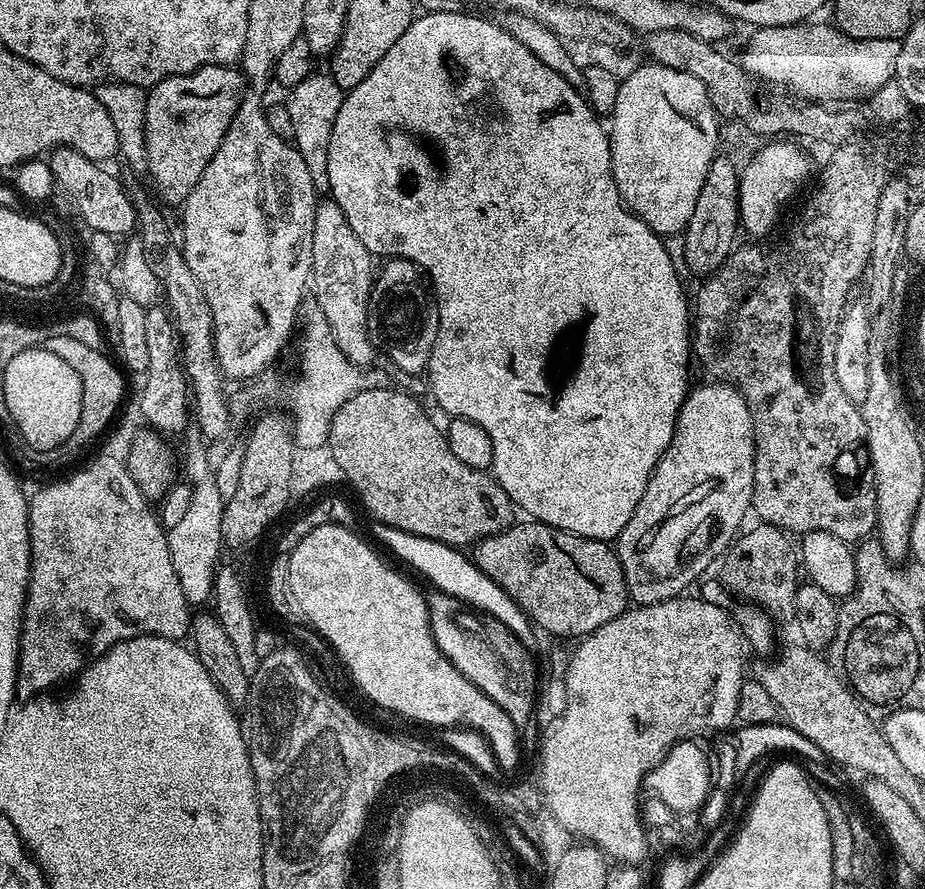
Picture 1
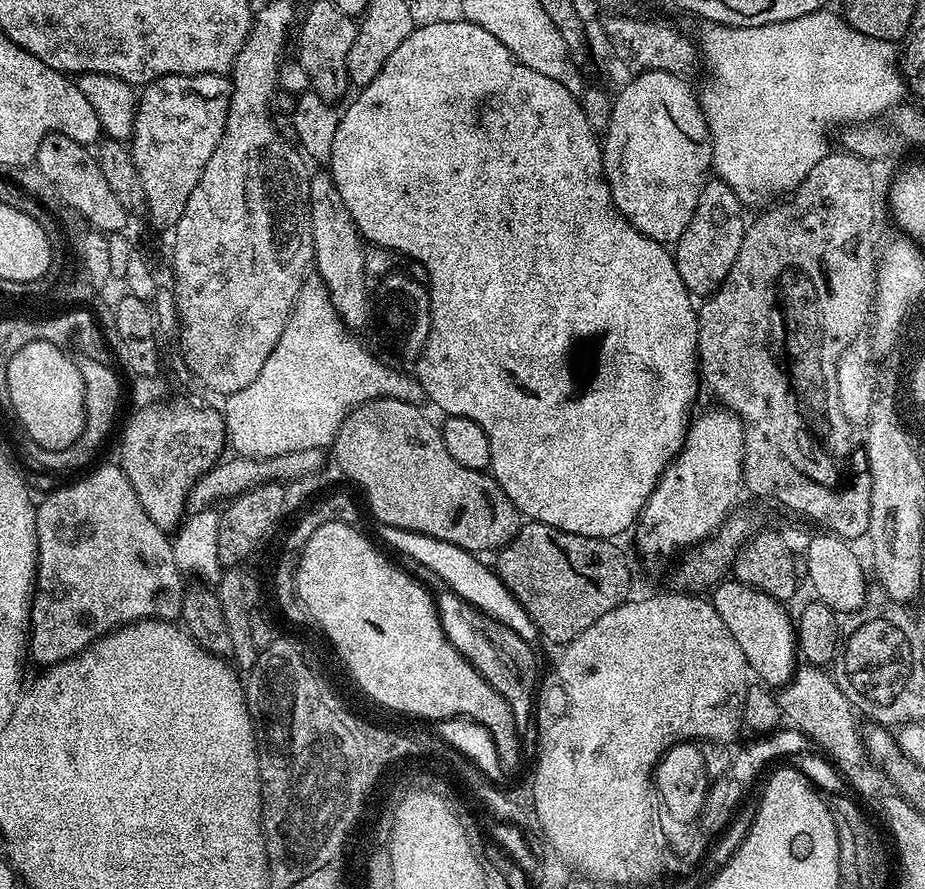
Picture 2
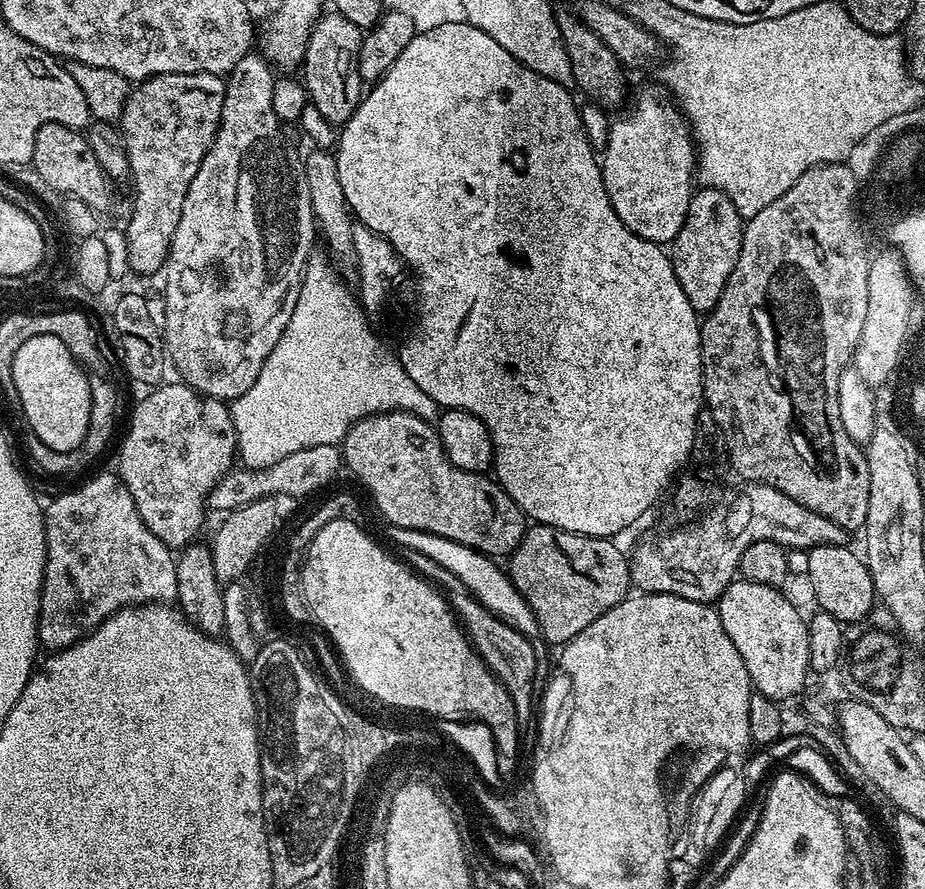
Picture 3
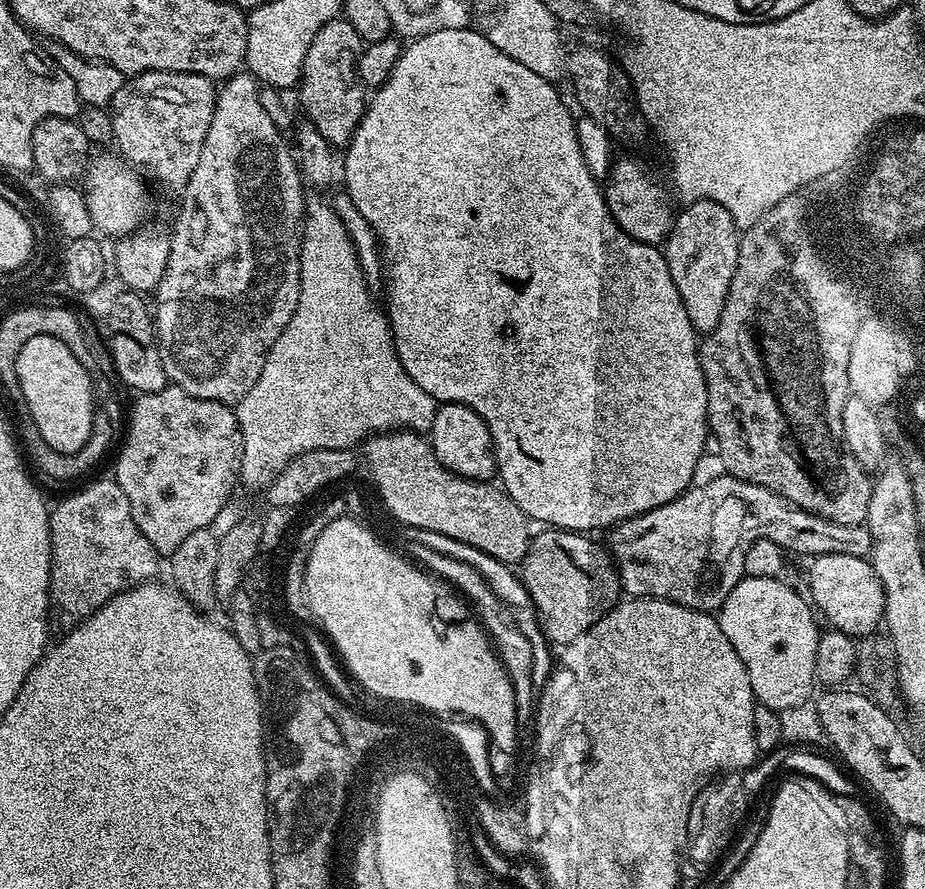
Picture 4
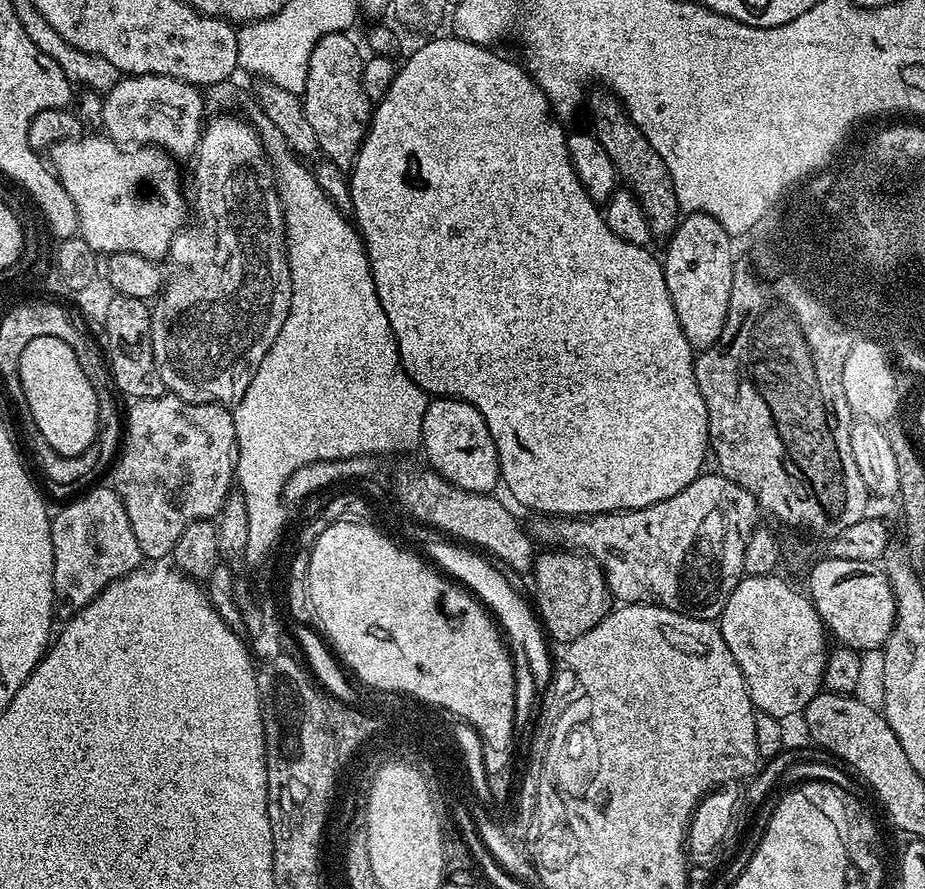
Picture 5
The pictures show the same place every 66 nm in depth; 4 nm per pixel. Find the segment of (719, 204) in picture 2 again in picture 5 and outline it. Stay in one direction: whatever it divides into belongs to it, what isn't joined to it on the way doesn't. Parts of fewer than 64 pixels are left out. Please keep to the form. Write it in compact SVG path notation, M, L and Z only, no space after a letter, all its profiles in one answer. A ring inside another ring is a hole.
M696 212L681 219L667 244L666 254L662 256L664 277L679 325L688 341L708 344L720 330L731 287L728 232L712 215Z

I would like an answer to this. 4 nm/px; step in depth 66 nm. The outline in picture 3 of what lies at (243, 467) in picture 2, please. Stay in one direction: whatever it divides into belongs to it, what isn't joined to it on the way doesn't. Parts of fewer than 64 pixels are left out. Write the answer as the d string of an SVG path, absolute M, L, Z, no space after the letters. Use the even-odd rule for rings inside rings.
M327 444L295 451L294 454L288 454L286 458L280 459L274 466L259 469L234 468L222 477L208 495L207 507L211 511L214 509L220 511L220 514L227 514L268 496L283 496L300 500L304 496L312 493L315 495L321 491L325 481L334 482L342 465L341 449L337 445Z

